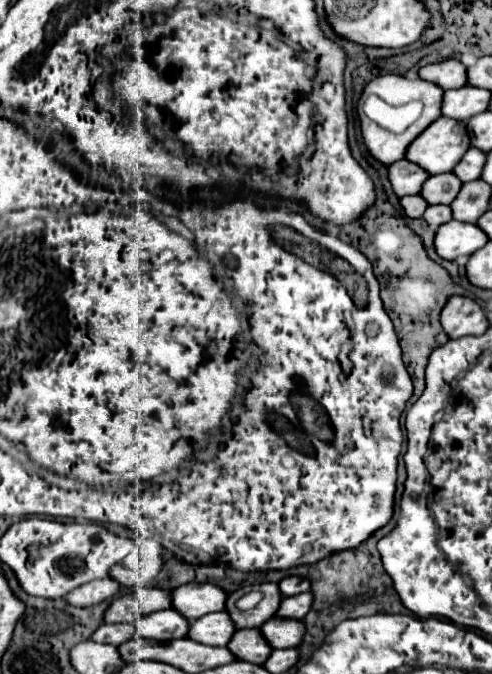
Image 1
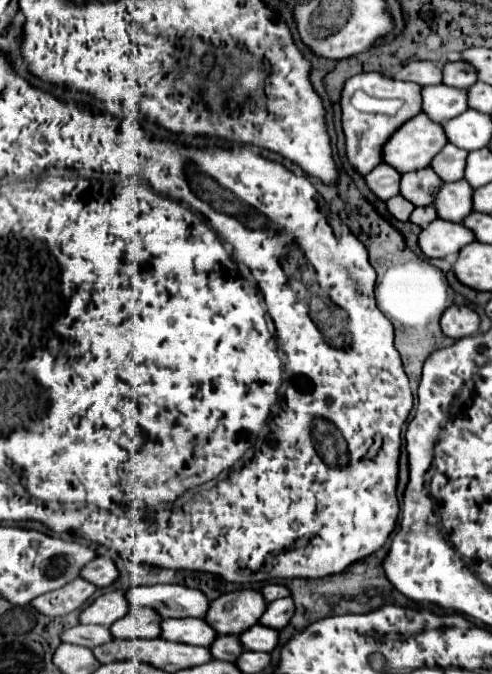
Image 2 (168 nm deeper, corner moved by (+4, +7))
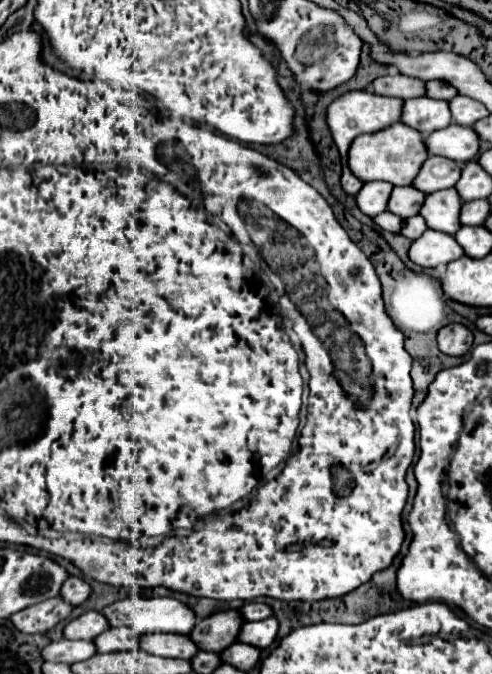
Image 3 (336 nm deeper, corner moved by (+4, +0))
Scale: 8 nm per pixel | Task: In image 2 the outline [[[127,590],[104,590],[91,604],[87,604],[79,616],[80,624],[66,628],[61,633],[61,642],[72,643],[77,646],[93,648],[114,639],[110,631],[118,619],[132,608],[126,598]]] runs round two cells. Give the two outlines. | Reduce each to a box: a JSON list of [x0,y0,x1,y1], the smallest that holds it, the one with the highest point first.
[[79,590,132,626],[61,624,114,650]]

